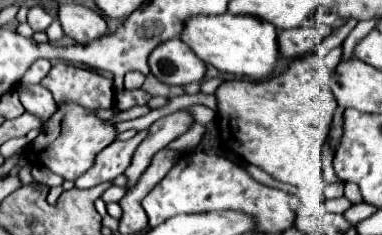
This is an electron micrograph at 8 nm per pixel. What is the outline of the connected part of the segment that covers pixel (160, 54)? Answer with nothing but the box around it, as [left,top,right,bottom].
[149,40,207,86]

